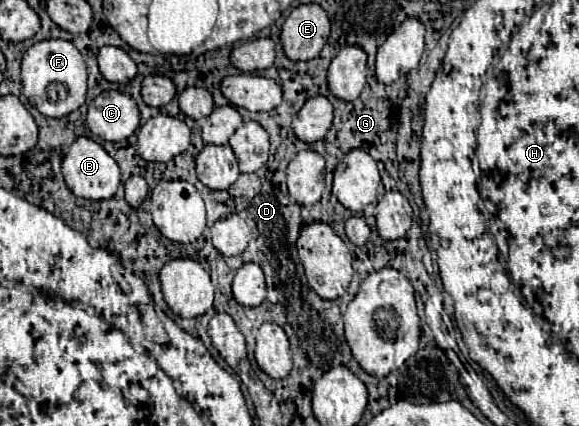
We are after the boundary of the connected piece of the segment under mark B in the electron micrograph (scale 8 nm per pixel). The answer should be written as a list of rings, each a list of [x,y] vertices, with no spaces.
[[[78,137],[70,151],[66,153],[62,161],[62,175],[66,181],[66,187],[76,195],[92,201],[102,201],[102,199],[112,199],[120,187],[120,169],[116,161],[92,139]]]

